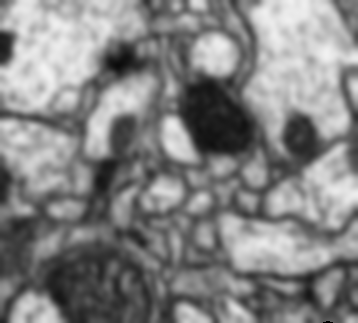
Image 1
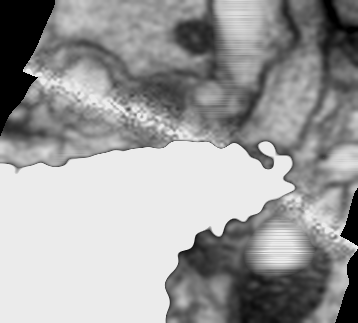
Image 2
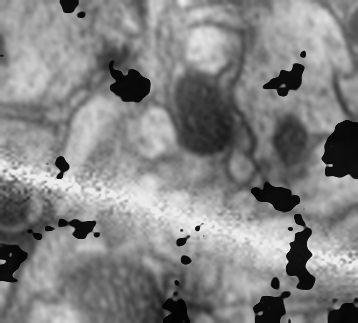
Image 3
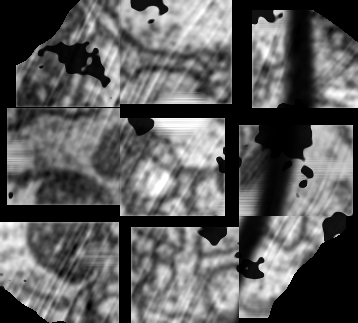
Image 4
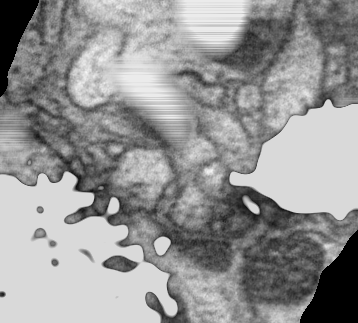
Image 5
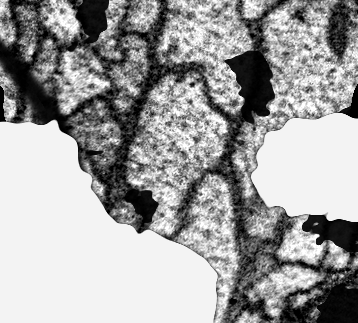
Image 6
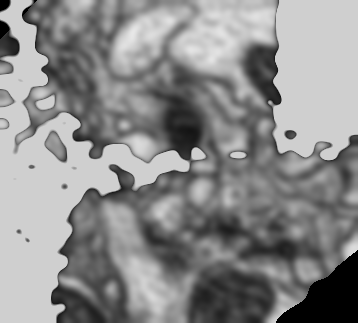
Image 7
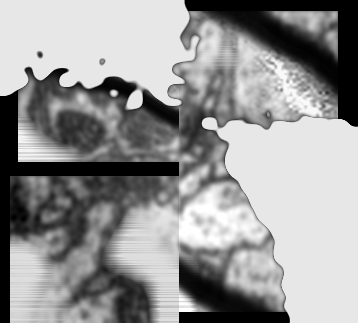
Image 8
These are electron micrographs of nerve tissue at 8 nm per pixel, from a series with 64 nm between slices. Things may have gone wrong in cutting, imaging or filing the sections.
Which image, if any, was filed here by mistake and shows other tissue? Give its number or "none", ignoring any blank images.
6

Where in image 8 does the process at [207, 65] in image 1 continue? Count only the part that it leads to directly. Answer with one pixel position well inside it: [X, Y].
[217, 216]

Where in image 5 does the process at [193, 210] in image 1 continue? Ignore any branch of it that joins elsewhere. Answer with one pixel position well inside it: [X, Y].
[213, 175]

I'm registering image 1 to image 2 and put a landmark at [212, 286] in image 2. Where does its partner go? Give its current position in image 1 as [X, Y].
[77, 230]

